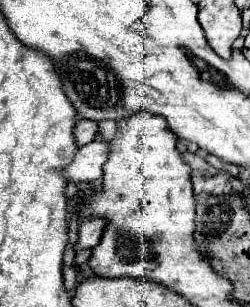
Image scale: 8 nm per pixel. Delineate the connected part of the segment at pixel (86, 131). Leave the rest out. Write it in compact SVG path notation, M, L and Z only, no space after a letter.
M82 119L76 123L76 129L74 129L74 135L76 135L76 143L78 145L86 145L90 141L94 141L94 135L98 133L98 123L96 121L88 121L88 119Z

